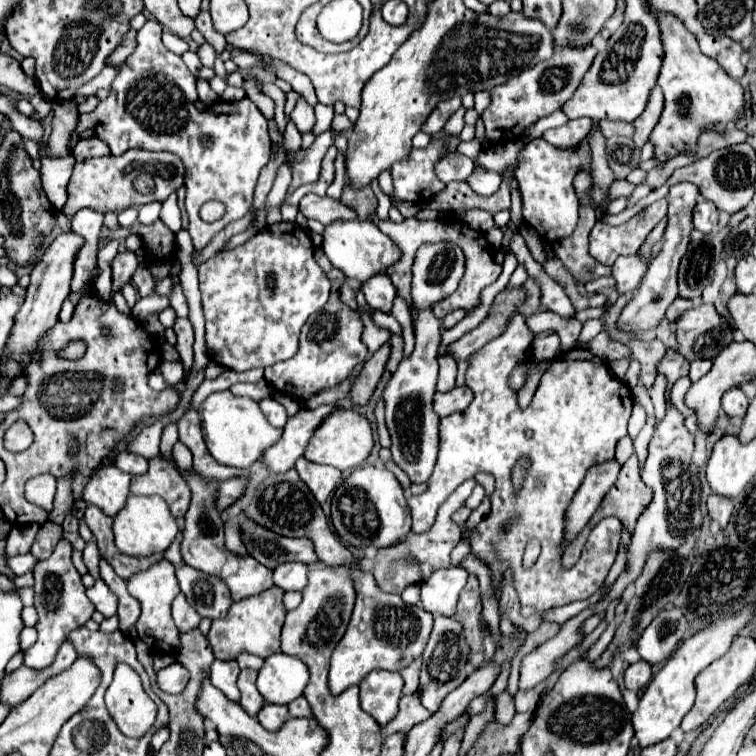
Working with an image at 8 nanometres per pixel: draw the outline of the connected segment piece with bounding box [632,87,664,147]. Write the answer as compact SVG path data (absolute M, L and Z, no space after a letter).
M654 87L646 111L644 111L638 119L632 121L632 125L634 125L634 129L636 129L636 131L634 131L634 143L636 143L636 147L642 147L642 145L648 141L652 129L656 127L656 123L658 123L658 119L660 119L662 107L664 107L662 91L660 91L660 87Z

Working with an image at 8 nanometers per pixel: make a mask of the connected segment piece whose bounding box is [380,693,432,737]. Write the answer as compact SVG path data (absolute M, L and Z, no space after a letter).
M420 693L402 695L398 715L396 715L390 723L386 723L384 727L380 727L382 737L394 735L394 733L402 733L402 735L406 735L414 725L426 721L428 717L432 717L432 713L420 703Z

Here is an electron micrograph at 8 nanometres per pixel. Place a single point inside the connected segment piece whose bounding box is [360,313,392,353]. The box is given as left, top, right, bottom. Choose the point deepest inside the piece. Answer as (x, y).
(373, 338)

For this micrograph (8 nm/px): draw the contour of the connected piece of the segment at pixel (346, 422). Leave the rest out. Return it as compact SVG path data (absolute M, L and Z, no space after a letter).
M338 409L318 427L316 435L308 443L304 457L320 465L330 465L340 471L348 471L362 465L368 459L372 447L374 447L374 435L370 421L354 409Z

